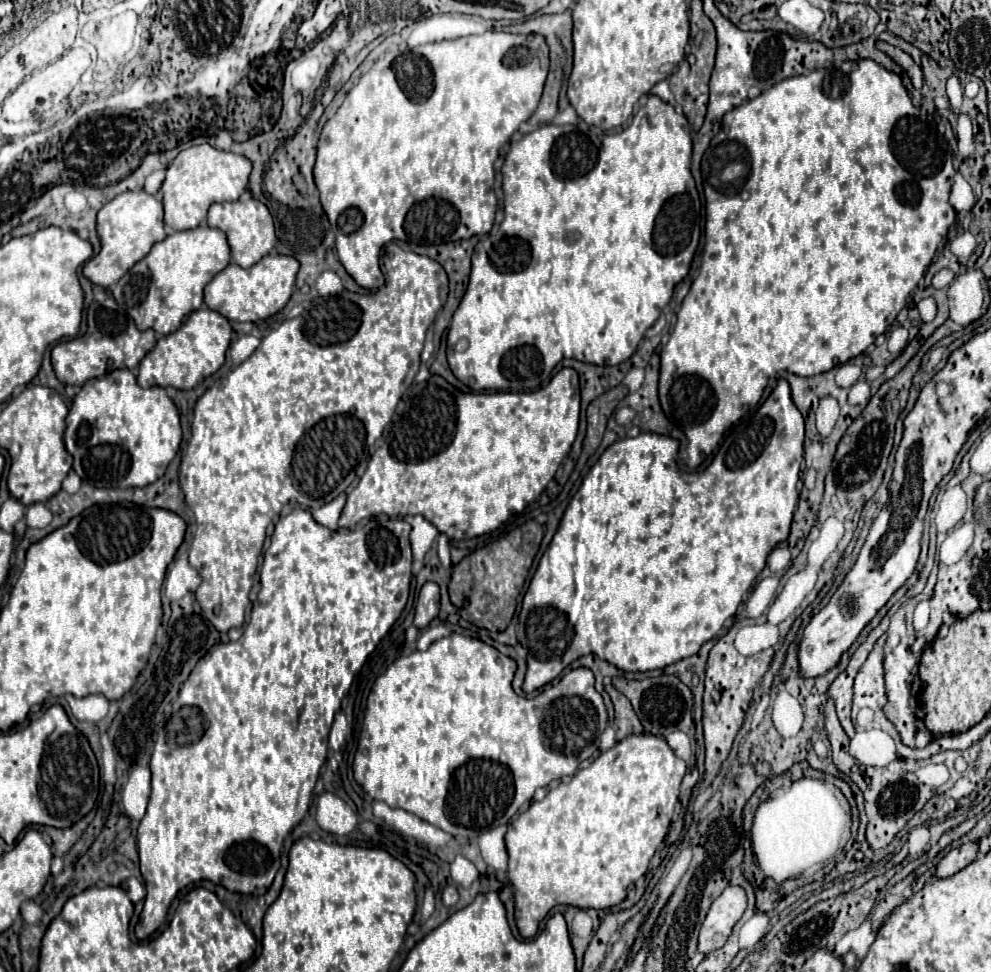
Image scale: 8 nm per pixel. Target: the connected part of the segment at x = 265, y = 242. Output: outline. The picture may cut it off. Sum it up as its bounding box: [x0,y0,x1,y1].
[208,198,276,268]

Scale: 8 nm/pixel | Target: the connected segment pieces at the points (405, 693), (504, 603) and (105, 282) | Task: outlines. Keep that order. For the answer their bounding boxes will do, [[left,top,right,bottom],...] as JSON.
[[354,634,608,838],[448,520,544,632],[82,190,166,288]]

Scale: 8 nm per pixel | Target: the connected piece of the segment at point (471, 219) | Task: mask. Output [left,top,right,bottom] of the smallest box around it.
[314,32,548,290]

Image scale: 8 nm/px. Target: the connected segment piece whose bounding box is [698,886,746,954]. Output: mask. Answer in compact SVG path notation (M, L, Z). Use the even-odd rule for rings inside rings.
M728 886L710 906L706 920L700 926L698 952L708 954L726 944L734 924L746 910L746 892L740 886Z

